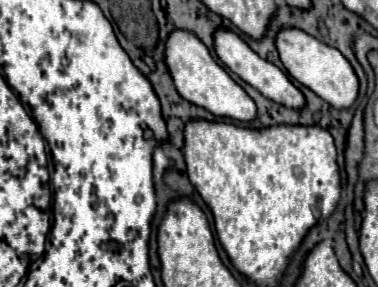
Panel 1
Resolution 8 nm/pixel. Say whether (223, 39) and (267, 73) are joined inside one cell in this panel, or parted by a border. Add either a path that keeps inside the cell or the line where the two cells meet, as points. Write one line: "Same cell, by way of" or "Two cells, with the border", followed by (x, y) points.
Same cell, by way of (246, 51)

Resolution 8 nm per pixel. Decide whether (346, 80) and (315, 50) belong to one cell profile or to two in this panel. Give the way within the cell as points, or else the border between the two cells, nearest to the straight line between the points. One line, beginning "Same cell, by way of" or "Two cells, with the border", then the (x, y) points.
Same cell, by way of (330, 64)

